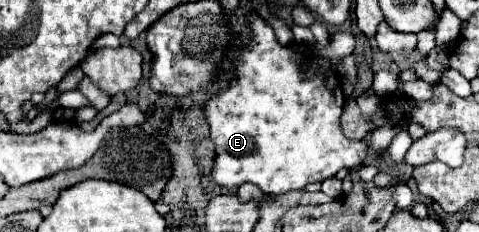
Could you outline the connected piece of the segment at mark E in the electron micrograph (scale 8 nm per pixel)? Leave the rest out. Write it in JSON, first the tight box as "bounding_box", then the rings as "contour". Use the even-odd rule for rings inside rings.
{"bounding_box":[206,17,368,195],"contour":[[[250,17],[252,39],[238,55],[236,79],[214,93],[206,101],[206,117],[210,123],[210,137],[216,149],[210,179],[222,189],[234,189],[242,183],[254,183],[262,193],[278,195],[294,189],[304,189],[310,183],[334,177],[342,167],[360,167],[368,155],[366,141],[346,139],[340,131],[340,113],[344,107],[342,83],[336,75],[328,77],[302,77],[300,65],[308,57],[310,49],[300,45],[284,47],[276,41],[272,27],[260,19]]]}

